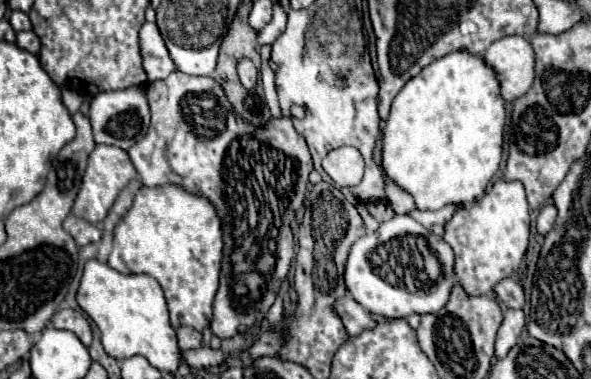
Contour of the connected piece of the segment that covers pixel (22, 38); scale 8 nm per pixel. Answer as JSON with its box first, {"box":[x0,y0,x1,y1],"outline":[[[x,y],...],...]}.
{"box":[16,31,40,53],"outline":[[[20,31],[18,37],[16,37],[16,43],[18,43],[18,47],[22,47],[30,53],[40,51],[40,41],[38,41],[38,35],[34,31]]]}

